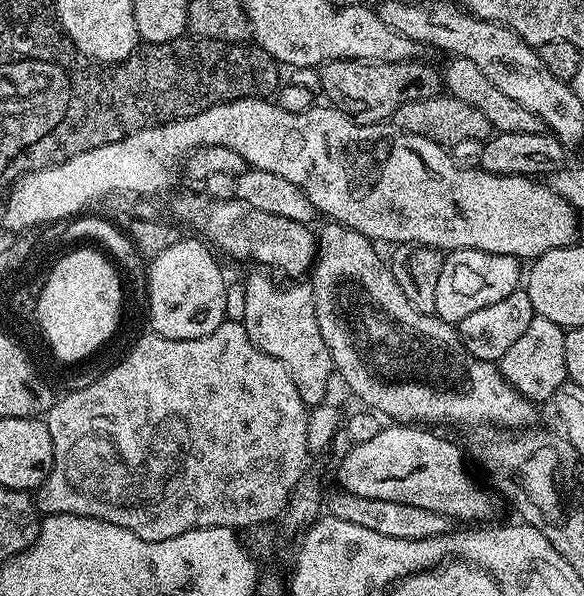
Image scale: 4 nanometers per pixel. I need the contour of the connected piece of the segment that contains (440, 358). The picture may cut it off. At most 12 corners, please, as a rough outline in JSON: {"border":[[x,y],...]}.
{"border":[[317,233],[334,372],[368,410],[522,431],[536,402],[419,313],[376,242]]}

